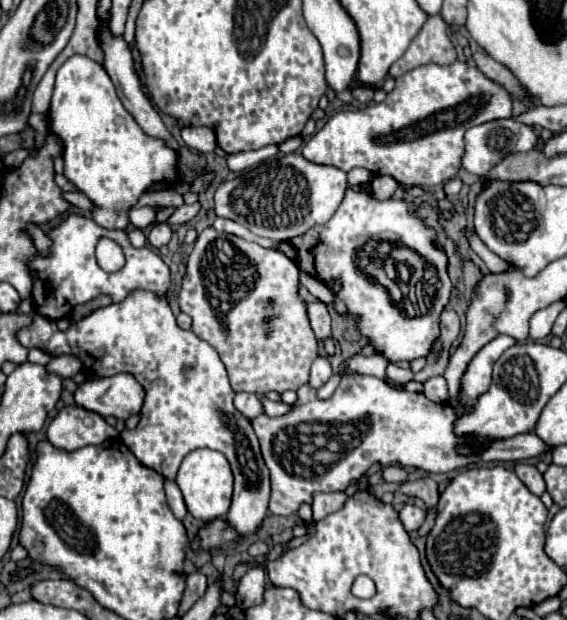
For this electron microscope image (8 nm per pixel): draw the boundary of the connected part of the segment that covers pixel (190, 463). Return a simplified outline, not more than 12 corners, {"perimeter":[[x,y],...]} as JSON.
{"perimeter":[[190,451],[176,475],[188,513],[226,517],[232,503],[228,459]]}

